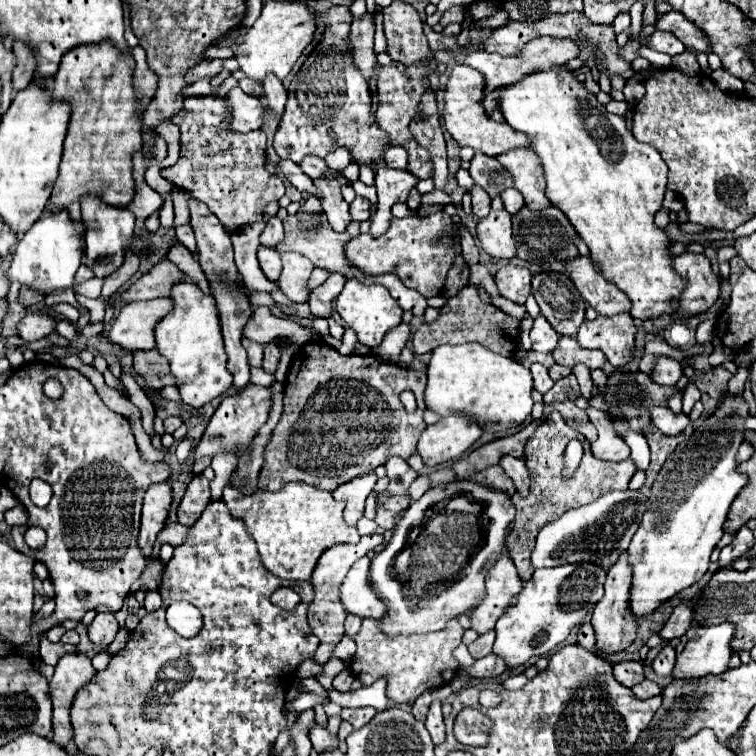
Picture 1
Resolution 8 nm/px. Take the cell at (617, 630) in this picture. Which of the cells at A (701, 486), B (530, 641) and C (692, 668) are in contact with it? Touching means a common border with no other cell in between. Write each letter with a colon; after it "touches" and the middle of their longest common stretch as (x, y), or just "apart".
A: touches (630, 584)
B: touches (603, 591)
C: apart

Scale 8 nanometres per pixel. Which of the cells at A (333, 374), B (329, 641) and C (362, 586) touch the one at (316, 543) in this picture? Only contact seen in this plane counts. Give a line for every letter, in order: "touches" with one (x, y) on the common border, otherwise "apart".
A: touches (298, 481)
B: touches (327, 549)
C: apart

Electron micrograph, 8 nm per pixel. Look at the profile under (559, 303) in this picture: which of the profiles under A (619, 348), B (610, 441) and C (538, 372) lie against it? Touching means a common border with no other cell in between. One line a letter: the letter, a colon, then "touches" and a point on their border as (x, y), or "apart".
A: touches (578, 327)
B: apart
C: apart

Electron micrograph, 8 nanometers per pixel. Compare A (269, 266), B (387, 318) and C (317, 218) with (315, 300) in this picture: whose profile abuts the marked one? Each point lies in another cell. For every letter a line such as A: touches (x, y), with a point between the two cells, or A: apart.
A: apart
B: touches (341, 291)
C: touches (340, 273)

